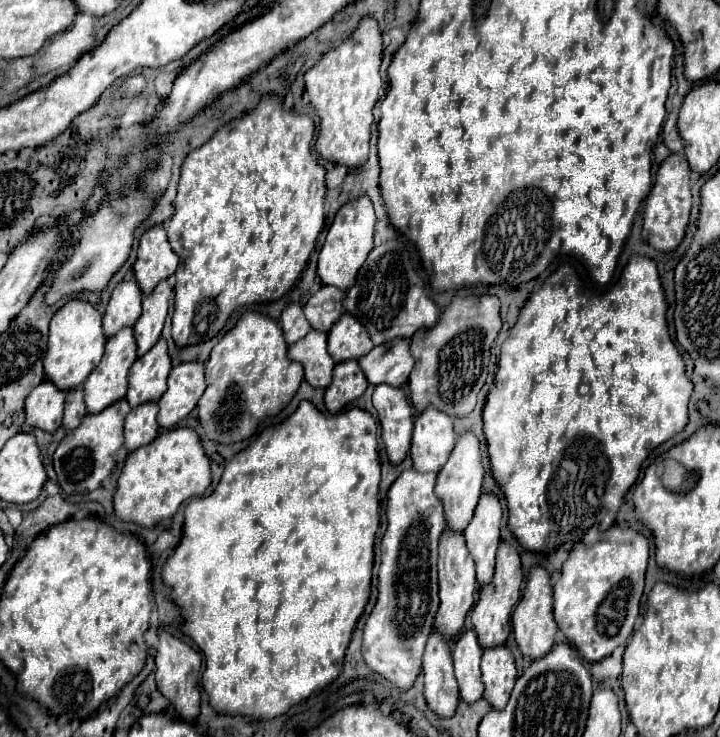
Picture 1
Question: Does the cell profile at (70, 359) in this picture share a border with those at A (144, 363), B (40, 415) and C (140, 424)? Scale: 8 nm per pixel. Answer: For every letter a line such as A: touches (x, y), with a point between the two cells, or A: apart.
A: apart
B: touches (54, 384)
C: apart

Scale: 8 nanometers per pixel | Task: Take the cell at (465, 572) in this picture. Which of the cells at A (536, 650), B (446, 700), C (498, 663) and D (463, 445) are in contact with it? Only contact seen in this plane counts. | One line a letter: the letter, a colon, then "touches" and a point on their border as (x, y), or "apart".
A: apart
B: touches (442, 634)
C: apart
D: touches (453, 530)

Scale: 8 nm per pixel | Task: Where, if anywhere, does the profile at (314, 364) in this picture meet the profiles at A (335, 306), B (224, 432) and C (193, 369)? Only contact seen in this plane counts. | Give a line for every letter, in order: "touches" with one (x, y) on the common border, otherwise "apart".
A: touches (320, 329)
B: touches (296, 361)
C: apart

